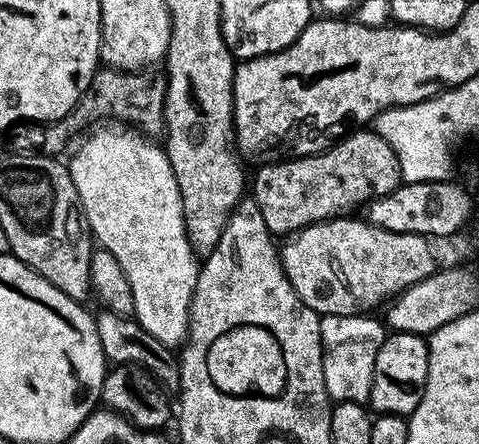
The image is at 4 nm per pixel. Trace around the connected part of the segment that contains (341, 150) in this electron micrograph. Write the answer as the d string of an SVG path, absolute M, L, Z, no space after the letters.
M373 130L351 131L314 156L278 158L261 166L252 176L252 199L264 214L268 230L278 238L289 237L319 220L345 217L353 208L361 209L402 184L400 162L396 162L392 146Z

